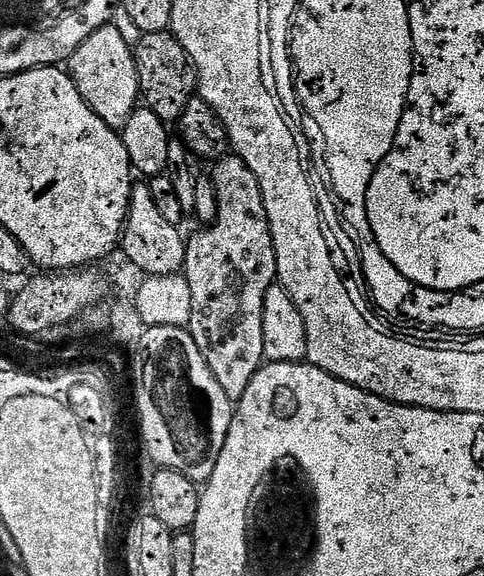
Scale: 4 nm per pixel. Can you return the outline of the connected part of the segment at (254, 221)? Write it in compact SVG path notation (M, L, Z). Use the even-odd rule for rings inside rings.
M232 152L214 161L211 168L213 168L211 171L213 187L217 193L217 219L201 228L201 231L193 239L190 237L185 244L183 277L191 288L191 320L187 329L189 335L195 340L195 344L199 344L199 352L203 352L203 360L207 360L207 368L211 368L211 376L215 376L215 380L219 380L219 388L223 388L223 392L227 392L227 396L235 404L241 399L243 392L247 392L247 384L251 384L251 380L255 380L255 372L259 372L266 361L263 344L263 302L264 297L267 296L267 290L275 285L279 278L277 253L275 244L271 240L271 224L267 216L267 208L263 204L263 192L259 188L259 180L255 176L255 172L251 172L251 168L247 168L244 160Z

